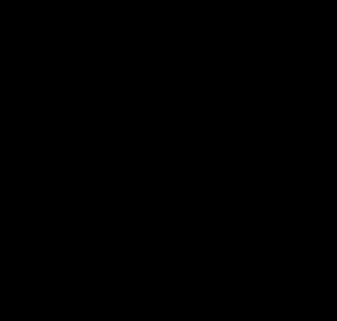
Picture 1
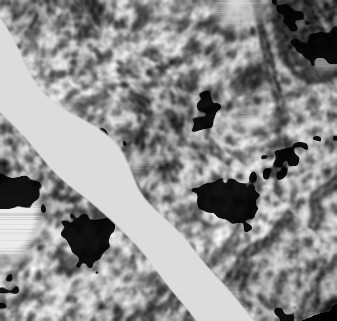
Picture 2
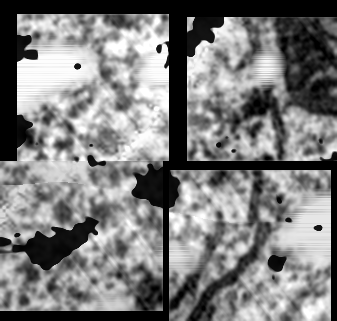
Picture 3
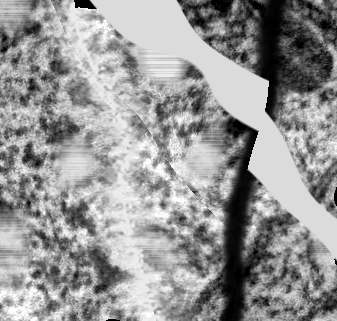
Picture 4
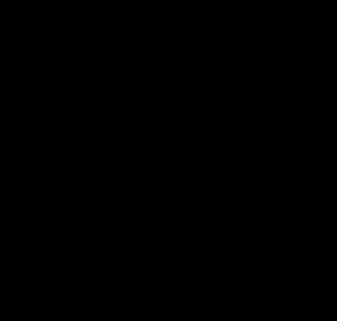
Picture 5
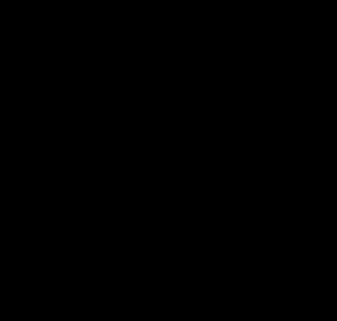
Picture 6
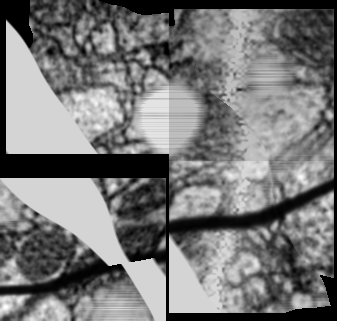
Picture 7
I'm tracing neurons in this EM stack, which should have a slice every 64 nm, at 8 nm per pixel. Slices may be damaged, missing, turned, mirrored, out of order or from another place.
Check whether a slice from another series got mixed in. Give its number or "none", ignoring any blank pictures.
7

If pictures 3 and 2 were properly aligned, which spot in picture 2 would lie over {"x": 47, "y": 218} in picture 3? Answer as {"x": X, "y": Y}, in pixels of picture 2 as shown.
{"x": 49, "y": 227}

